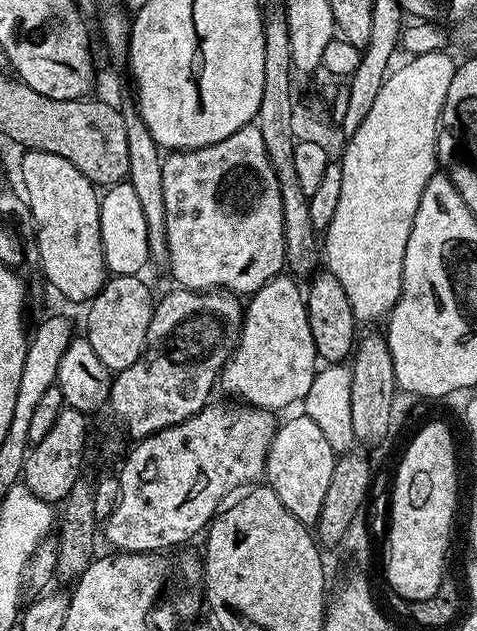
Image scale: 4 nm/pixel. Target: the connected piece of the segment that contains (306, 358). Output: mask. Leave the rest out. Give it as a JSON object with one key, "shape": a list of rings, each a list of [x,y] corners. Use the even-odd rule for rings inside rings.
{"shape":[[[281,273],[270,282],[252,293],[245,304],[242,318],[240,337],[237,339],[235,350],[229,355],[218,376],[220,389],[242,398],[245,404],[260,407],[264,410],[279,411],[294,402],[301,402],[313,385],[313,378],[318,370],[318,356],[314,345],[313,334],[310,331],[307,302],[303,290],[293,276]]]}

